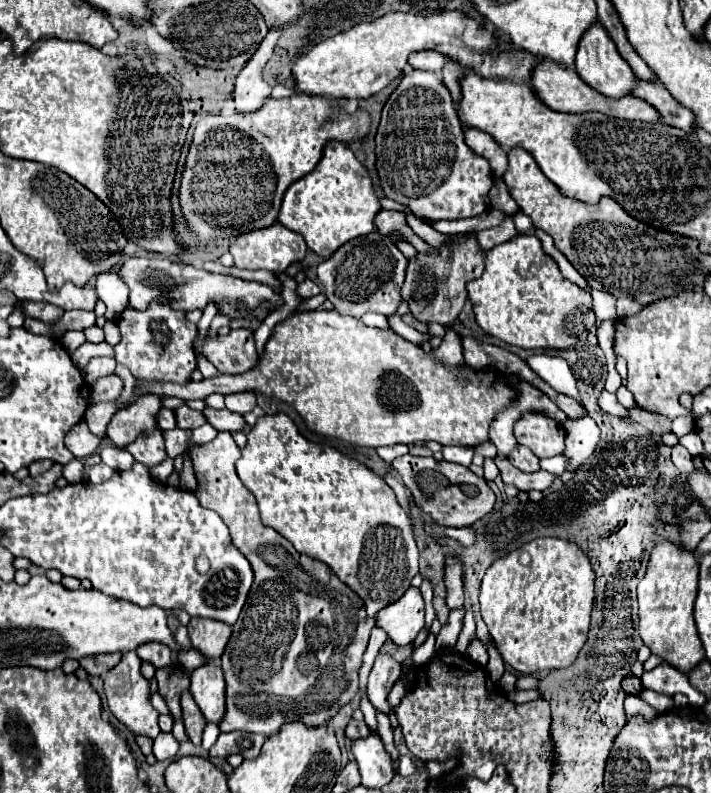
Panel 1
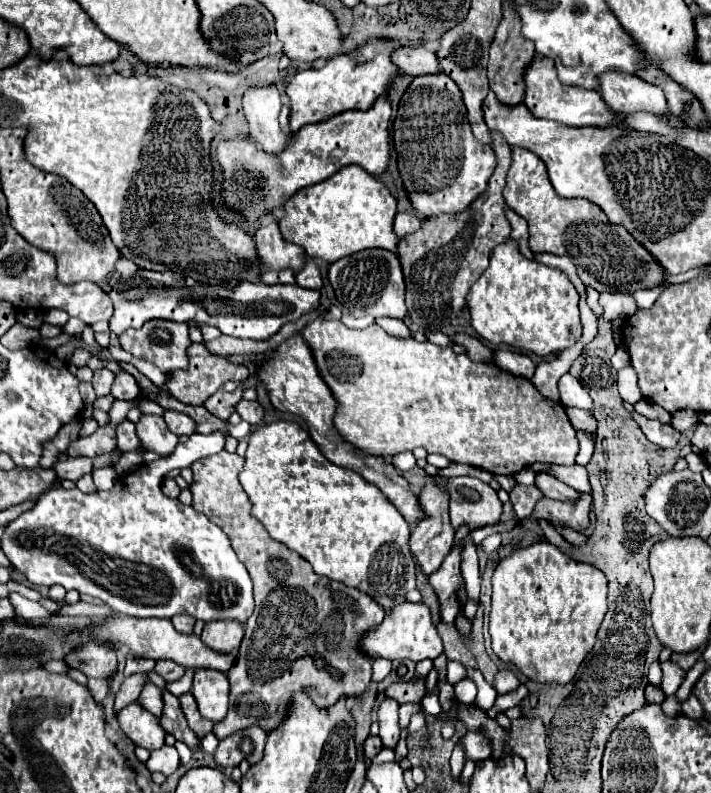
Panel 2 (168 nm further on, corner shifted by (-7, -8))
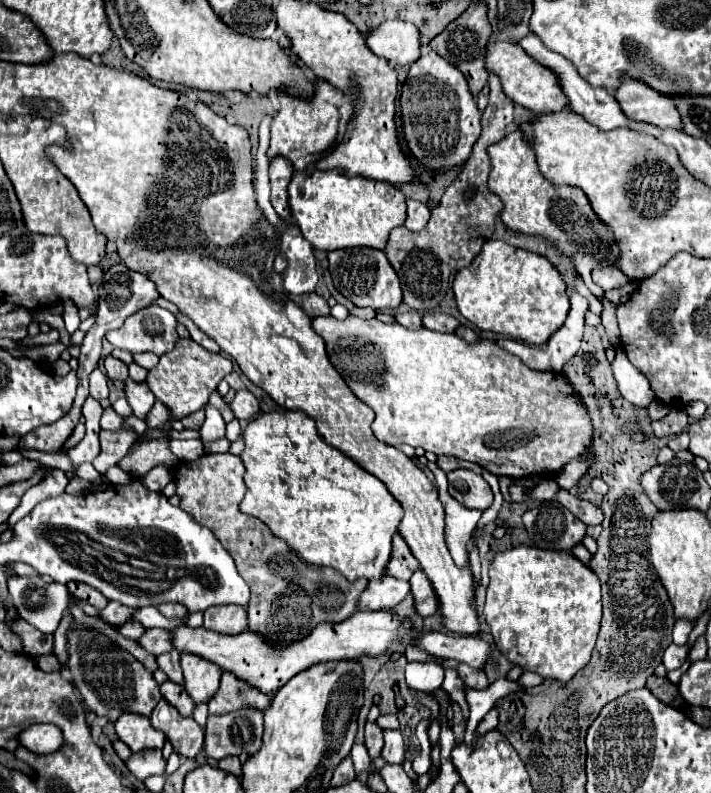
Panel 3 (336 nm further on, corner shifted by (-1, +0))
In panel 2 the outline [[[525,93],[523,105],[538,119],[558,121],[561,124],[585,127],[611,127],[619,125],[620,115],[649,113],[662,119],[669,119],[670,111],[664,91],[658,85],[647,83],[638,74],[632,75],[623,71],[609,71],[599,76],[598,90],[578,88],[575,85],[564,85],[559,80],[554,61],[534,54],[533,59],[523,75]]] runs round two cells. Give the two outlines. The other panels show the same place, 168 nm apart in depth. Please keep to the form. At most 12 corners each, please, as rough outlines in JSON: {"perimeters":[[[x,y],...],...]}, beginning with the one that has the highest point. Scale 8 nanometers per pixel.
{"perimeters":[[[534,54],[523,105],[538,119],[619,125],[598,90],[564,85],[554,61]],[[609,71],[598,92],[608,110],[669,119],[664,91],[638,74]]]}

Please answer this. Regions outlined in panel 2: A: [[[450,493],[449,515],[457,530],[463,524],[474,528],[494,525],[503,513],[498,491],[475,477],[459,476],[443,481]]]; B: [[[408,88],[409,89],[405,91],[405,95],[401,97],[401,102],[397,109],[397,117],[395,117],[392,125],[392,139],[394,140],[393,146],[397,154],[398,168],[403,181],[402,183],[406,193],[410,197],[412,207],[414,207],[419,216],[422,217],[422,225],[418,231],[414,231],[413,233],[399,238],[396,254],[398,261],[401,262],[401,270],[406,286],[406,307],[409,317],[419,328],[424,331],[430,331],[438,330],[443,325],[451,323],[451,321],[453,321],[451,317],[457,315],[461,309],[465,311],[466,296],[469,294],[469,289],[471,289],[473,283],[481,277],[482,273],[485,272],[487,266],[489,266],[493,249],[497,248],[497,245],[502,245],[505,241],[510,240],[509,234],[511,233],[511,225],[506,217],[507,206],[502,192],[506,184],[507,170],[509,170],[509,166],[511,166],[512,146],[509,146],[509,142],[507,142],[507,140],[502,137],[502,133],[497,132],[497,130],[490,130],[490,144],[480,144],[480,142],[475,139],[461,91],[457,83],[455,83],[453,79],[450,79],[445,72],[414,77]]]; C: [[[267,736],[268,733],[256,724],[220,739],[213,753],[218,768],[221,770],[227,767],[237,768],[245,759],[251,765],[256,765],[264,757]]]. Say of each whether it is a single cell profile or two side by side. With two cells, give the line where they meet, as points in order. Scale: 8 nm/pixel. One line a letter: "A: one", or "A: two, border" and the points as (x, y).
A: one
B: two, border (490, 144), (495, 163), (484, 190), (462, 211), (443, 212), (422, 218)
C: one

